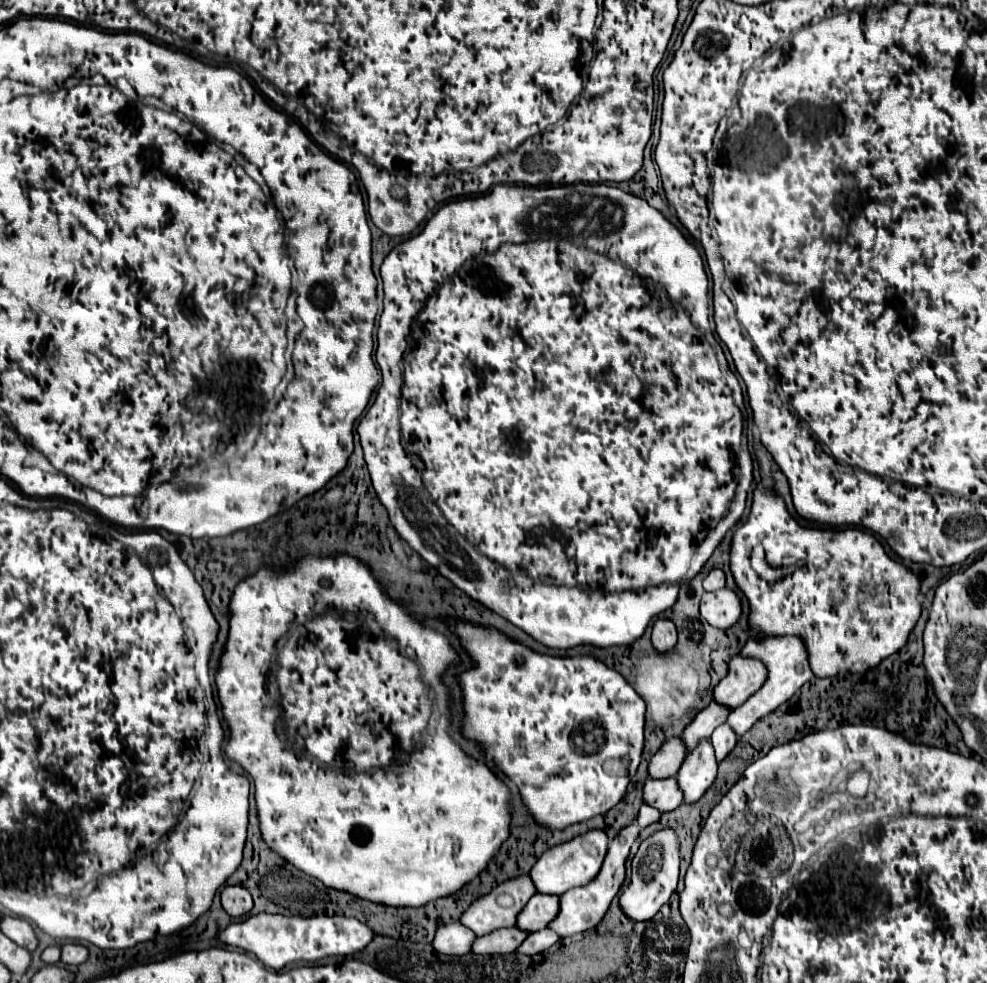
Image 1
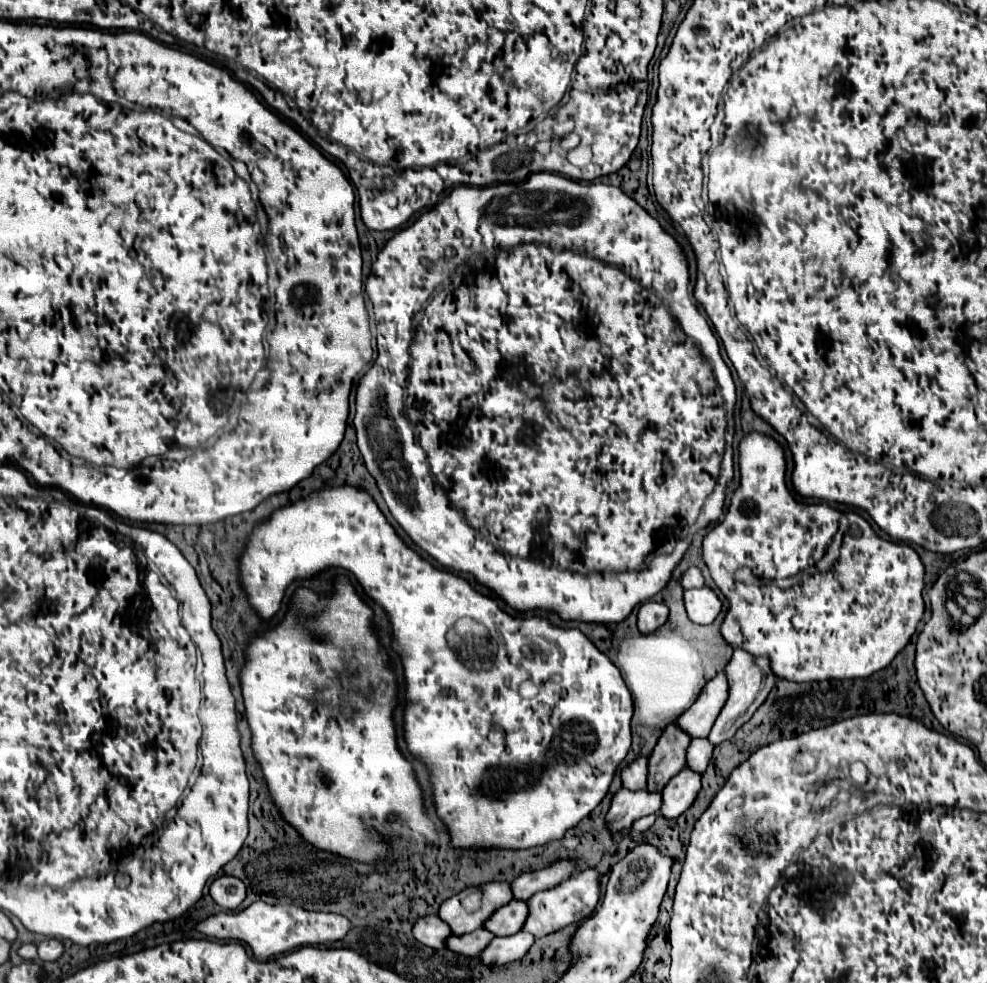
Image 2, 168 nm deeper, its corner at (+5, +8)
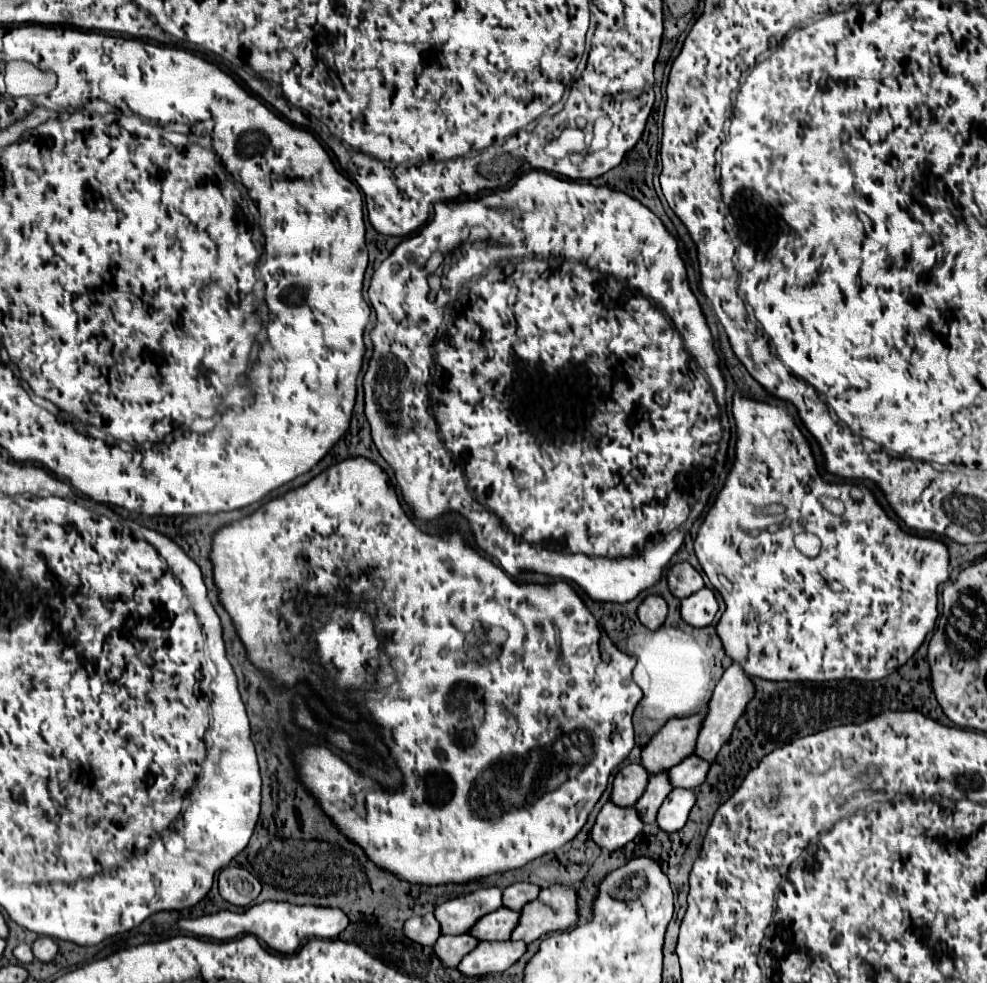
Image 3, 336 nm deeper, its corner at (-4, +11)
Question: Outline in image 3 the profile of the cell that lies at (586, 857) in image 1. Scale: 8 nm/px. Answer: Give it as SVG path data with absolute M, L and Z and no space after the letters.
M514 883L504 889L504 905L514 911L520 911L526 903L530 903L538 897L538 891L540 891L540 887L532 885L532 883Z

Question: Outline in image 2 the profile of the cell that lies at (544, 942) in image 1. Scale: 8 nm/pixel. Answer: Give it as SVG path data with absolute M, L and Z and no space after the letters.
M519 932L509 938L493 938L493 942L489 942L483 954L479 954L479 960L483 966L505 966L523 958L533 942L535 938L527 932Z

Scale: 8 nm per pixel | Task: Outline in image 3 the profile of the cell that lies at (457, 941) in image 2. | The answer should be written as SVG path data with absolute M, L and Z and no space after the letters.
M470 933L464 935L442 935L434 945L436 955L446 967L456 967L464 955L468 955L480 941Z

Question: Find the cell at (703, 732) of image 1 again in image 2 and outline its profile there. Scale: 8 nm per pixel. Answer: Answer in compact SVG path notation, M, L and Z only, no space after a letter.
M669 724L659 738L657 746L649 756L649 776L647 788L661 792L665 784L685 766L685 750L691 738L683 734L675 724Z

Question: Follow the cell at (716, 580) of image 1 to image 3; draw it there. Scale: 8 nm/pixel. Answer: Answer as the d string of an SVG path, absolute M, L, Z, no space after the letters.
M678 563L668 571L668 585L670 585L670 591L678 599L684 599L684 597L692 595L694 591L702 589L704 579L690 563Z

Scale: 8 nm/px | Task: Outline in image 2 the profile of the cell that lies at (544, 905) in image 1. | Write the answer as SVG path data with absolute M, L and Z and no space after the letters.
M513 900L505 906L501 906L501 910L495 910L493 918L489 918L489 922L485 922L485 930L489 930L493 936L511 936L517 934L527 918L527 904L521 900Z

